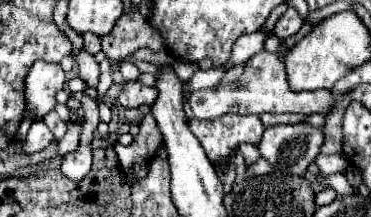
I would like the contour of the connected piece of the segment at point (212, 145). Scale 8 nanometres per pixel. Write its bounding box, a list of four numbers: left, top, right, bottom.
[190,116,264,164]

